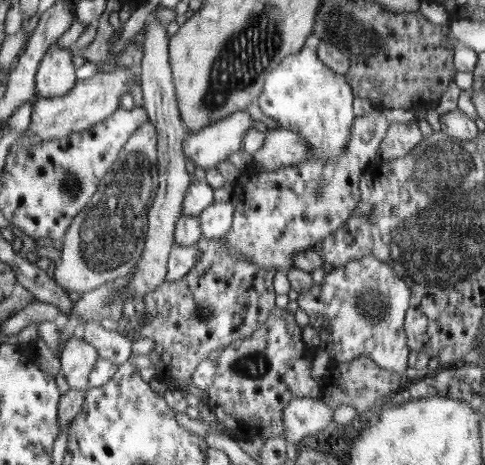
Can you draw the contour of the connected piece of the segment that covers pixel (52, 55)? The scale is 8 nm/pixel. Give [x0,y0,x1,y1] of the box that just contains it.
[36,43,76,99]

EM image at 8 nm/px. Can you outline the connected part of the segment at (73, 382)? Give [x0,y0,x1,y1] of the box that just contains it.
[61,336,98,388]

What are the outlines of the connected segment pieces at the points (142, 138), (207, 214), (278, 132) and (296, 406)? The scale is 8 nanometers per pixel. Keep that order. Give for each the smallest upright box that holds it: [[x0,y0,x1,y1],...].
[[54,122,160,293],[200,201,235,239],[252,129,310,173],[282,398,334,446]]

